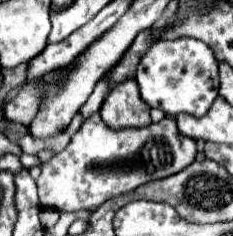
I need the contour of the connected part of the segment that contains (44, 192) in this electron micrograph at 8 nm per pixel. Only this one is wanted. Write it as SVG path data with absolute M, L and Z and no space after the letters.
M93 114L93 118L87 118L81 128L71 136L71 142L67 148L49 162L41 166L41 176L37 178L39 188L39 200L43 208L53 208L57 212L77 212L83 208L95 210L99 204L103 204L109 198L115 198L119 194L131 192L141 184L147 184L151 180L159 180L165 176L173 176L175 172L181 172L187 164L193 164L197 156L197 144L192 138L182 136L177 130L177 122L173 116L165 116L157 124L149 124L141 130L109 130L99 114Z

